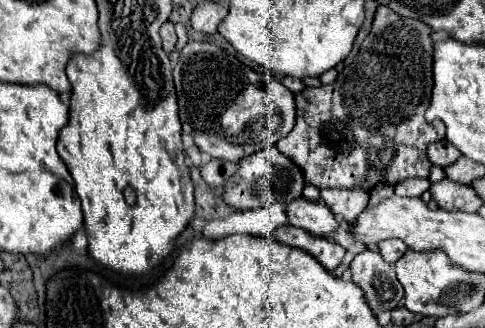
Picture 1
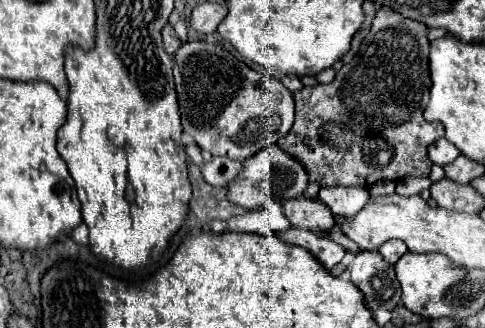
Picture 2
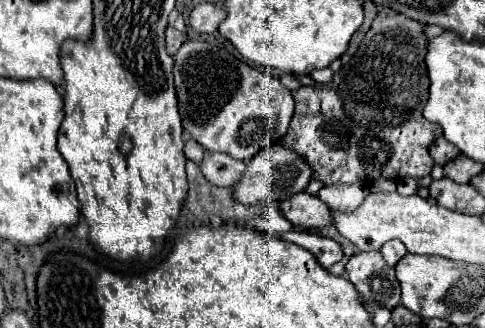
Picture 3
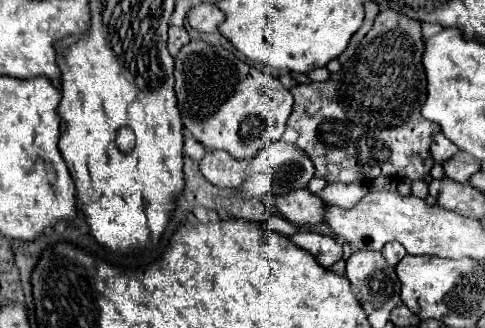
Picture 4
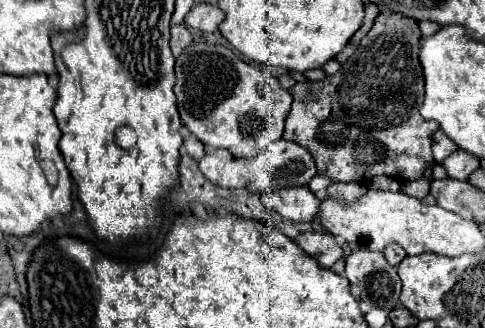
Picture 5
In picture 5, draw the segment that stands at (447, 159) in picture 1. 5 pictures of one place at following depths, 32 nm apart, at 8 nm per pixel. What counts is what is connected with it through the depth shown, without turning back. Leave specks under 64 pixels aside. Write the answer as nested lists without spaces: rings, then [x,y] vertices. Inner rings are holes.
[[[436,132],[434,134],[434,144],[432,144],[432,152],[434,152],[434,160],[440,164],[446,156],[450,156],[452,152],[456,152],[456,144],[452,144],[452,140],[448,140],[448,136],[444,136],[444,132]]]

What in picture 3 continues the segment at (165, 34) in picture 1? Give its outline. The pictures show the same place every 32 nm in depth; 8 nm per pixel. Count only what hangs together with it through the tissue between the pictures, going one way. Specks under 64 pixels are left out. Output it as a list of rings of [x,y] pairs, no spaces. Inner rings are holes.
[[[168,26],[168,30],[166,30],[166,50],[168,50],[170,56],[174,56],[186,40],[188,40],[188,36],[184,32],[178,32],[174,26]]]

